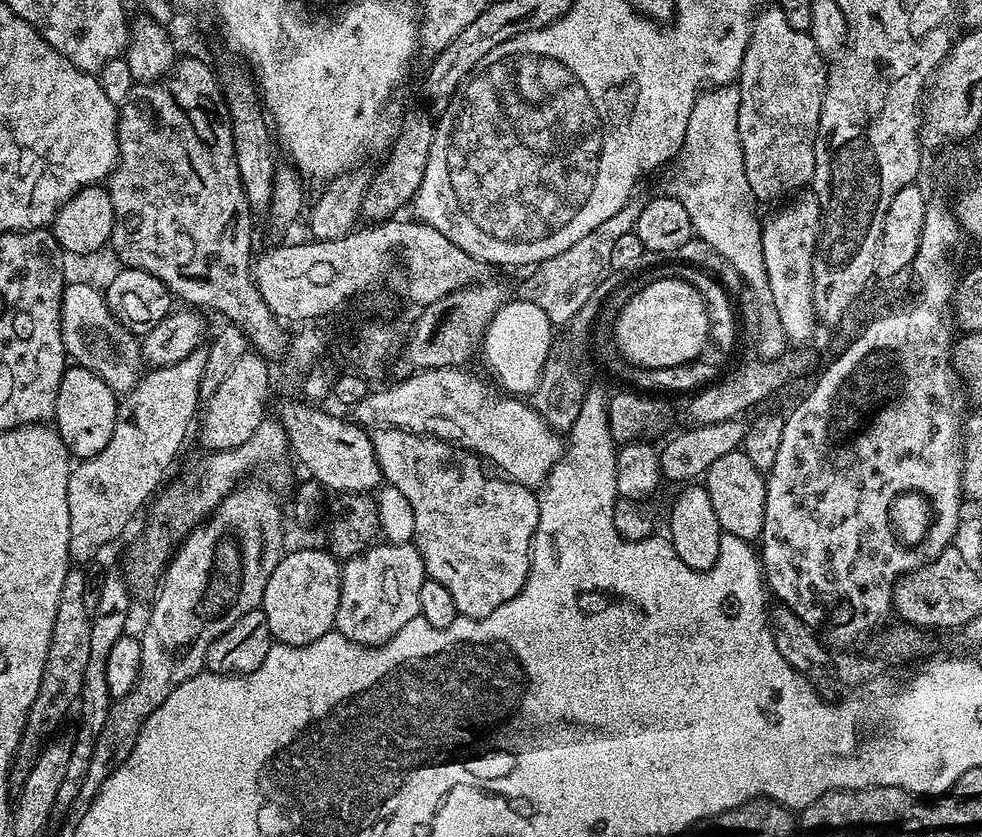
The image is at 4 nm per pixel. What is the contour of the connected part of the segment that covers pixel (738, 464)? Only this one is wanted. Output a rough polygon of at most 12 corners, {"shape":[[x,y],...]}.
{"shape":[[742,450],[702,477],[721,533],[749,542],[766,514],[766,476]]}

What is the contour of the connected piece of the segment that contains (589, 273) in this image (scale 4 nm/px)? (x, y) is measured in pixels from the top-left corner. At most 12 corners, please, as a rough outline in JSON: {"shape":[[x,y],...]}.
{"shape":[[641,205],[535,265],[523,299],[553,326],[585,311],[610,276],[610,253]]}

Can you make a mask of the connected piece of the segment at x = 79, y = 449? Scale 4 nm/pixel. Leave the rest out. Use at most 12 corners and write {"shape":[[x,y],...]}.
{"shape":[[65,367],[54,427],[89,460],[114,434],[117,393]]}

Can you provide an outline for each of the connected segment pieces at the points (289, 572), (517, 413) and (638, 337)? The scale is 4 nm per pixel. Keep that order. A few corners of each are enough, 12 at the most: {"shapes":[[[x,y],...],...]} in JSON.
{"shapes":[[[285,551],[262,611],[275,643],[333,631],[342,564]],[[459,367],[353,407],[447,440],[539,489],[561,458],[540,413]],[[684,280],[653,282],[618,314],[638,367],[690,363],[710,344],[707,302]]]}

